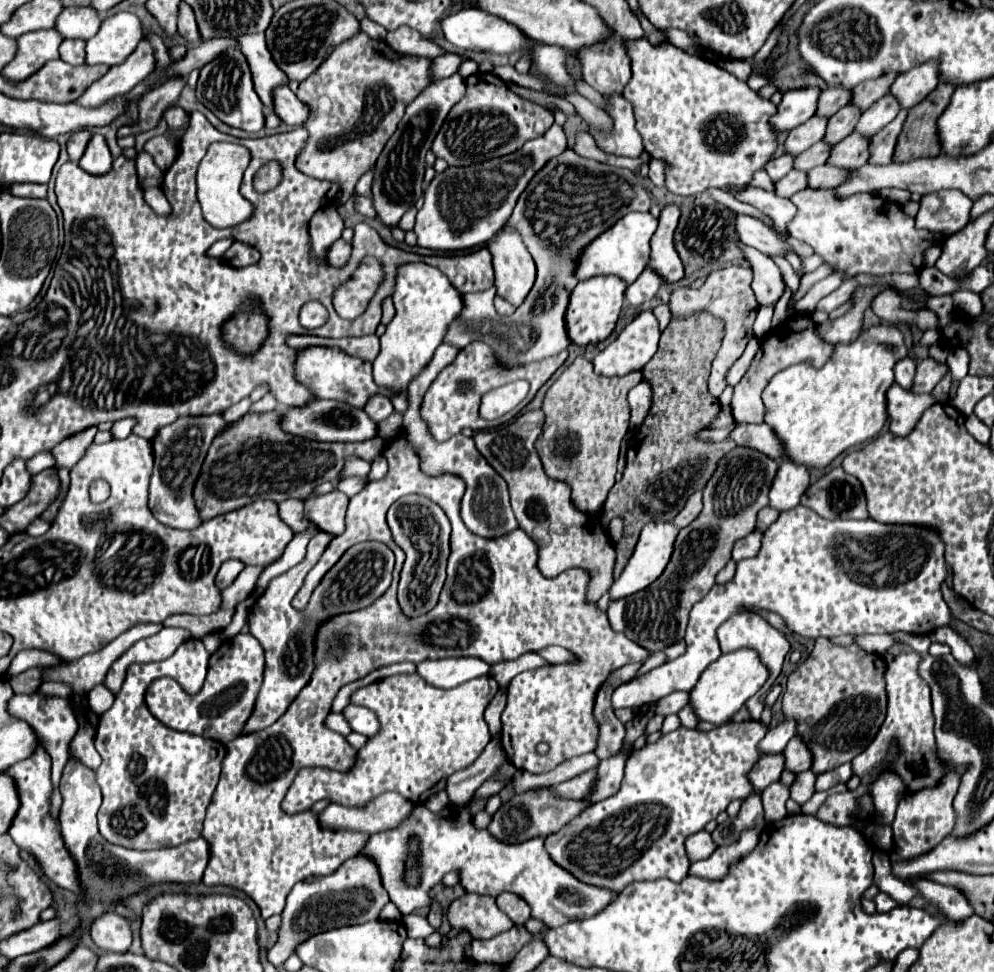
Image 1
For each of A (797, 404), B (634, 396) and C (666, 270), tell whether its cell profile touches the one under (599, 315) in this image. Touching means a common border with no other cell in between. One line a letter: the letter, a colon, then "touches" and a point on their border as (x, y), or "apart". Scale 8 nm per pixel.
A: apart
B: apart
C: apart

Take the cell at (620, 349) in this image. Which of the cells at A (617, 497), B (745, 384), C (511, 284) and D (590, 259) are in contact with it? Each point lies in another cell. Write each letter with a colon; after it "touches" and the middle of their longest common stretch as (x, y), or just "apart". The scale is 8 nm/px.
A: touches (654, 353)
B: apart
C: apart
D: apart

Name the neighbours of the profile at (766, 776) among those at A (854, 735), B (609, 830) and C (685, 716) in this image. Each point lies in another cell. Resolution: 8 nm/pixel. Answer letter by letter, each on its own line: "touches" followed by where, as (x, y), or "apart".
A: apart
B: touches (748, 771)
C: apart

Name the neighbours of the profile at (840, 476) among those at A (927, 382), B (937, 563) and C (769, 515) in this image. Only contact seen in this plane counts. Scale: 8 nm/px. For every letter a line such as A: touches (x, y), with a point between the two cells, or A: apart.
A: apart
B: touches (830, 519)
C: apart

